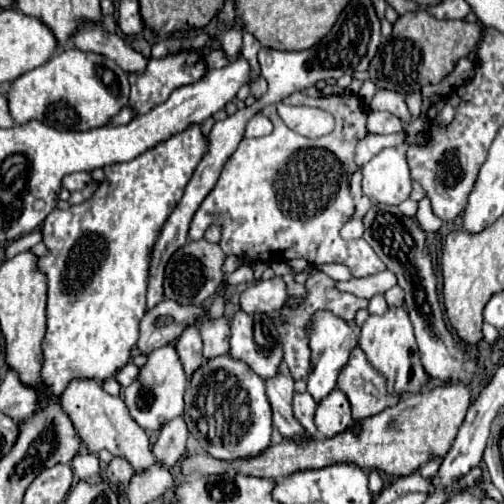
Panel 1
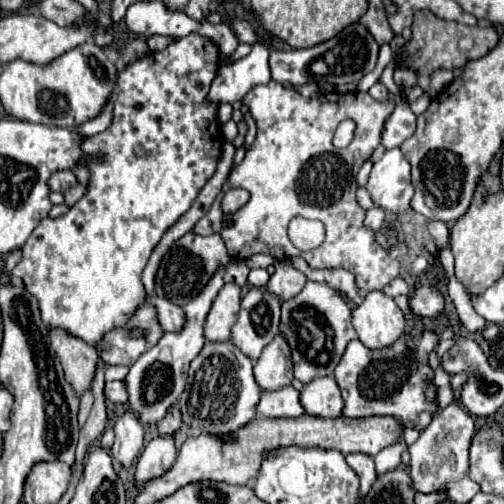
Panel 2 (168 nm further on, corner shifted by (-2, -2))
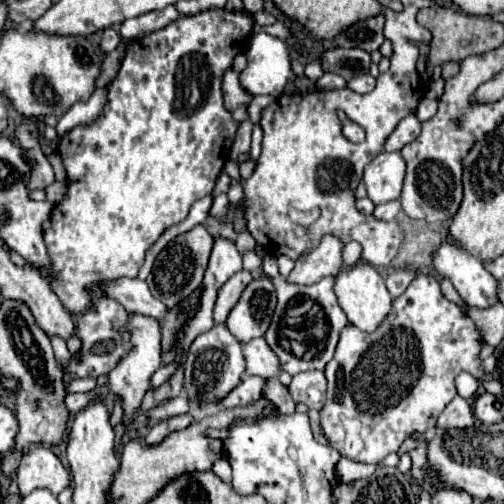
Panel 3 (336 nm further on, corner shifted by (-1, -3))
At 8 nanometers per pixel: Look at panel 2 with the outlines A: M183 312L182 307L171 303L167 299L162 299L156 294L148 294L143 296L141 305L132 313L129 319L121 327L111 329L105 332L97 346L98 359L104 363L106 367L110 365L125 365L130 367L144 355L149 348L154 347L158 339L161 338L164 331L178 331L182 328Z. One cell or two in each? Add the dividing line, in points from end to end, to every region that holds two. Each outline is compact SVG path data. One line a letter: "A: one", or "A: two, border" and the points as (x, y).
A: two, border (143, 301), (153, 307), (157, 322), (164, 330)

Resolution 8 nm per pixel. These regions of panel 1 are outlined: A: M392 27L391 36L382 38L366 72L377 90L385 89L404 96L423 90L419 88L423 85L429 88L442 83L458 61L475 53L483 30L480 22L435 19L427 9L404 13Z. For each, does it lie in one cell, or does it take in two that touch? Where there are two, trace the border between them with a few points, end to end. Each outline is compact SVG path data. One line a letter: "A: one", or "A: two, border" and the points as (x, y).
A: one

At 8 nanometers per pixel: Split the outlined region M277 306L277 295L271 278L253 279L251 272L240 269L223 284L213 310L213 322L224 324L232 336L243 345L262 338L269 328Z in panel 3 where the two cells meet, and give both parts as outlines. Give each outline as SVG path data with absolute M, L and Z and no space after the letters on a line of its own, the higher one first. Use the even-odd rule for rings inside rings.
M240 269L223 284L218 292L213 310L213 322L226 325L229 313L240 300L241 292L252 282L251 272Z
M271 278L252 279L241 292L240 300L229 313L226 327L243 345L262 338L269 328L277 306L277 295Z

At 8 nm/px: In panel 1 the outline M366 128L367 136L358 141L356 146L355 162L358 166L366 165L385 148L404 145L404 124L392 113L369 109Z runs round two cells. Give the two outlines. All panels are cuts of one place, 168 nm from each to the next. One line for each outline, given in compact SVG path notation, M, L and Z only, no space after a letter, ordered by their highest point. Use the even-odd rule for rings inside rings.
M368 110L366 128L368 132L388 135L402 132L404 124L398 117L387 111Z
M404 132L381 135L367 133L367 136L358 141L356 146L355 162L358 166L366 165L377 153L392 146L403 147L405 140Z

